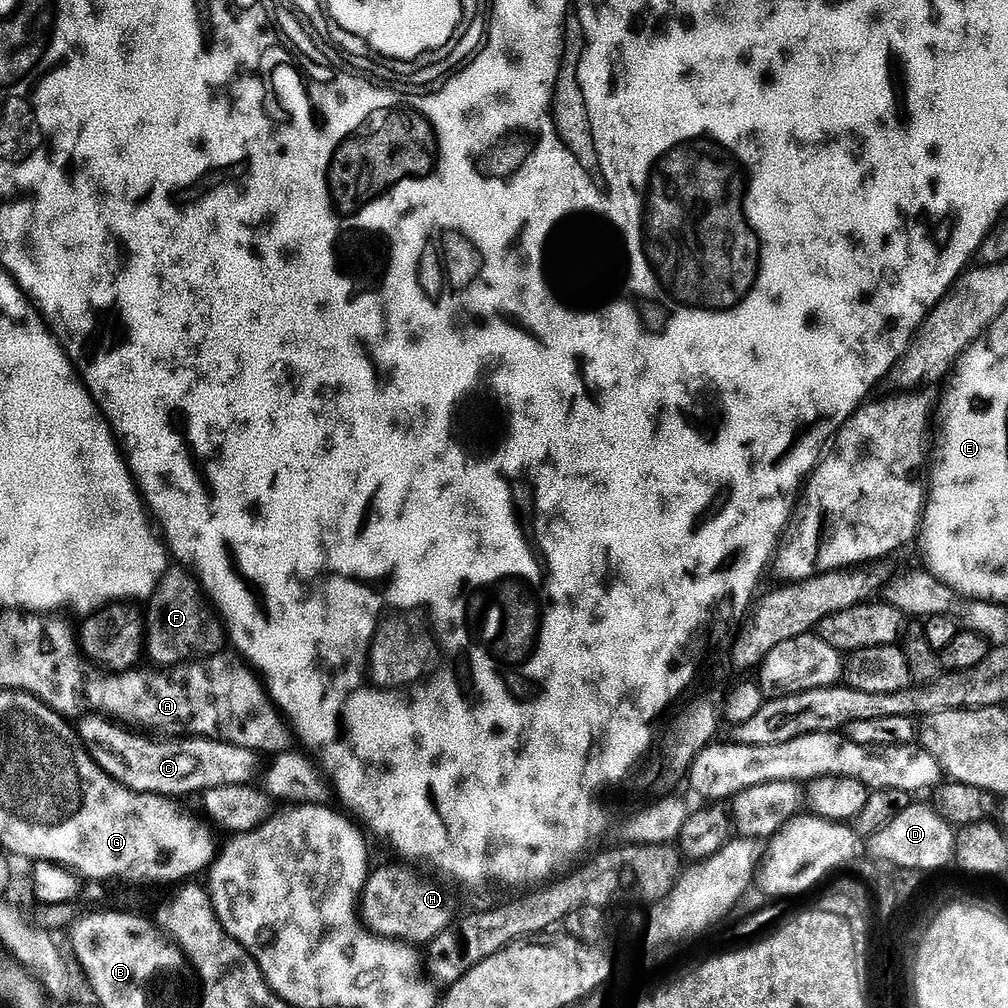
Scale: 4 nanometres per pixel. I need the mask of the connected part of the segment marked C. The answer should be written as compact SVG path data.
M100 716L80 726L81 739L92 757L120 784L135 792L157 793L169 798L202 794L224 785L250 784L258 768L259 755L224 741L204 737L176 740L146 740L140 734Z

